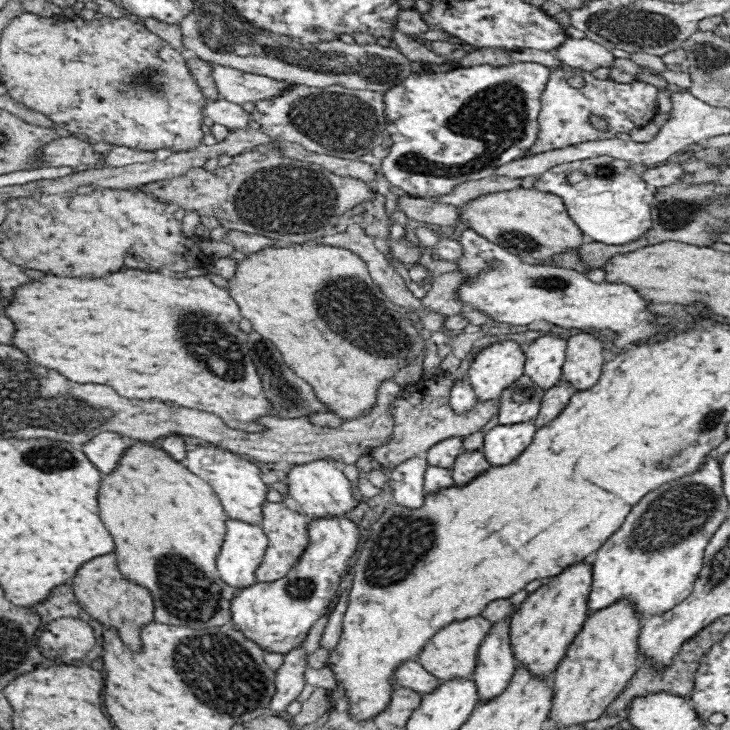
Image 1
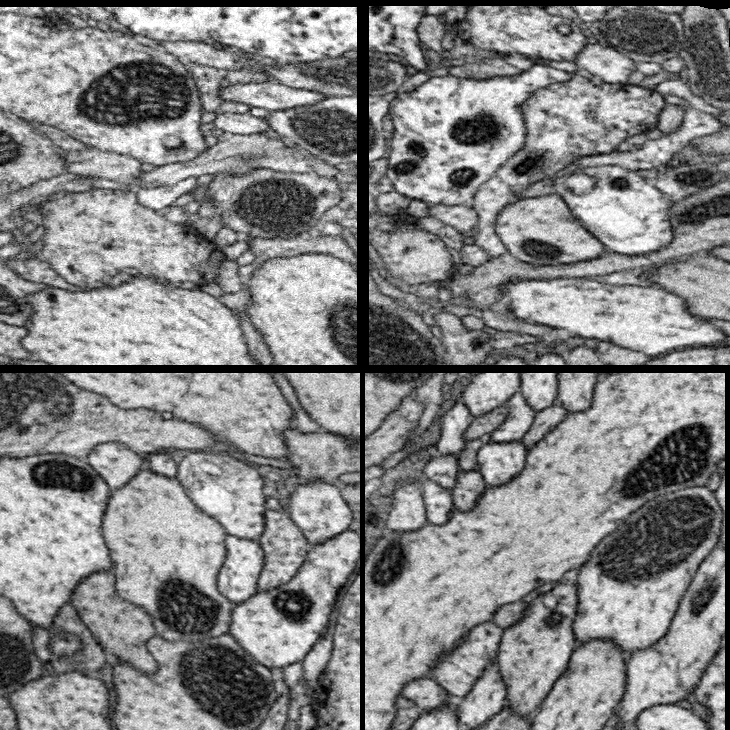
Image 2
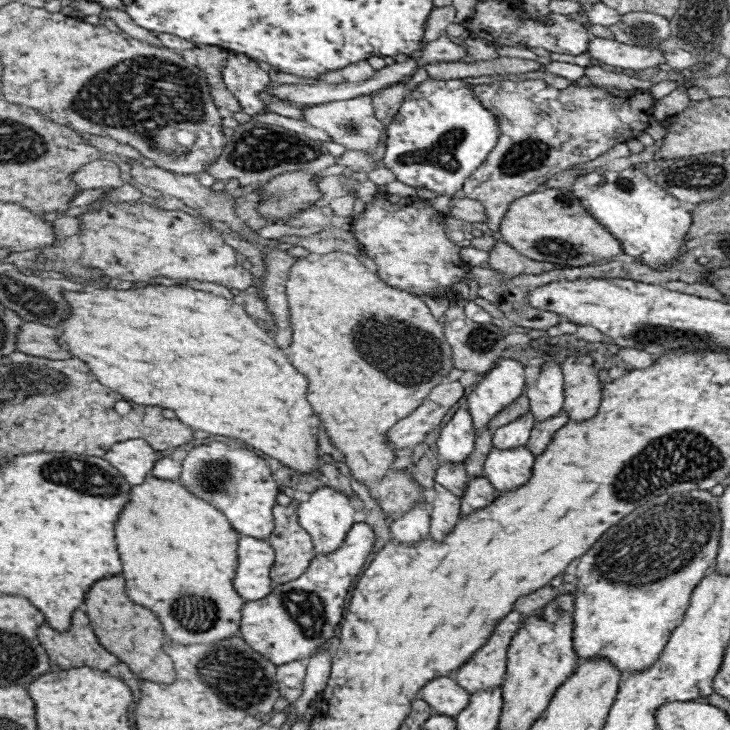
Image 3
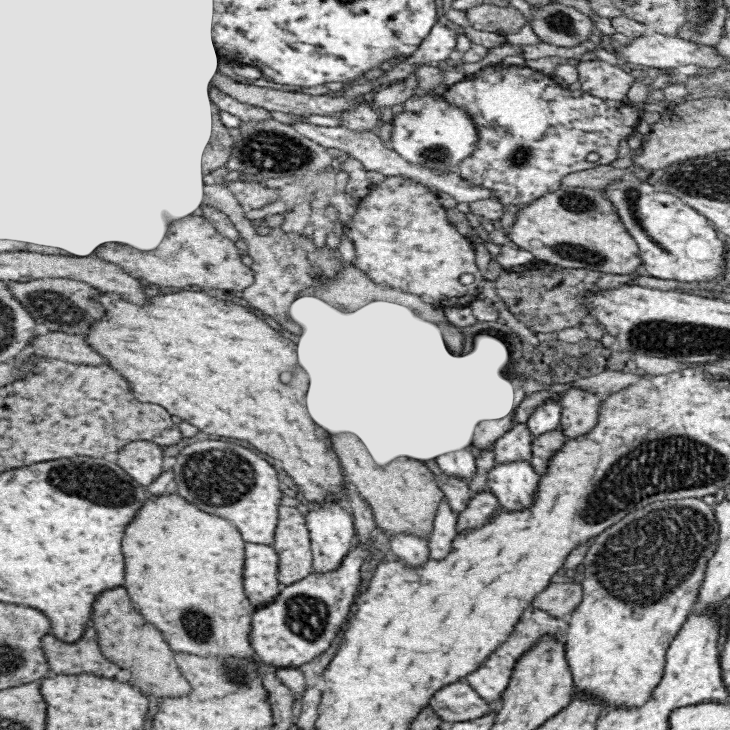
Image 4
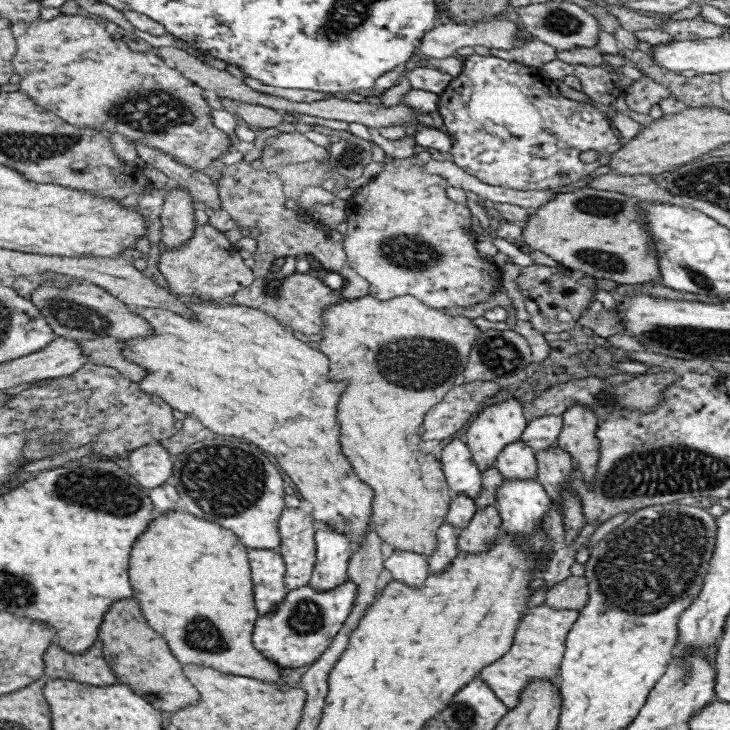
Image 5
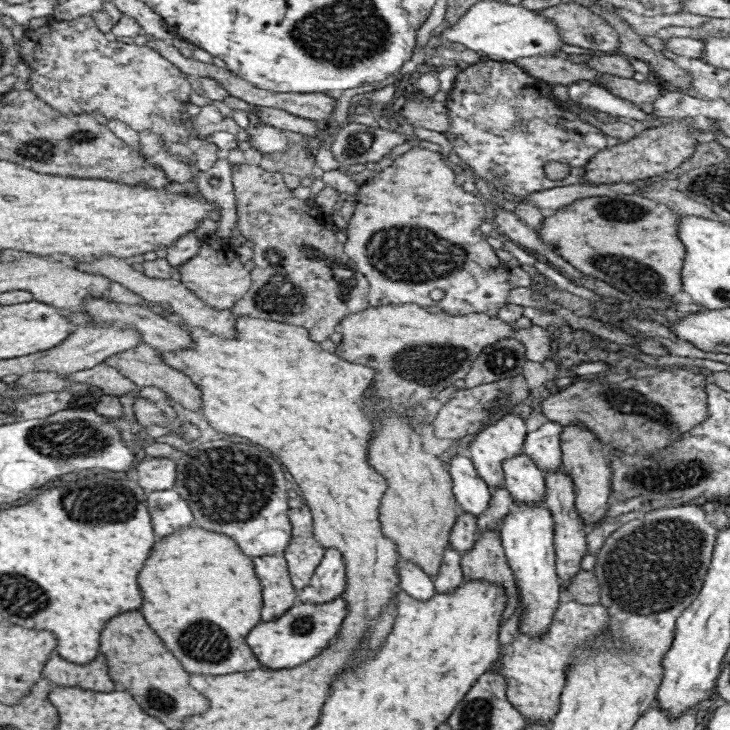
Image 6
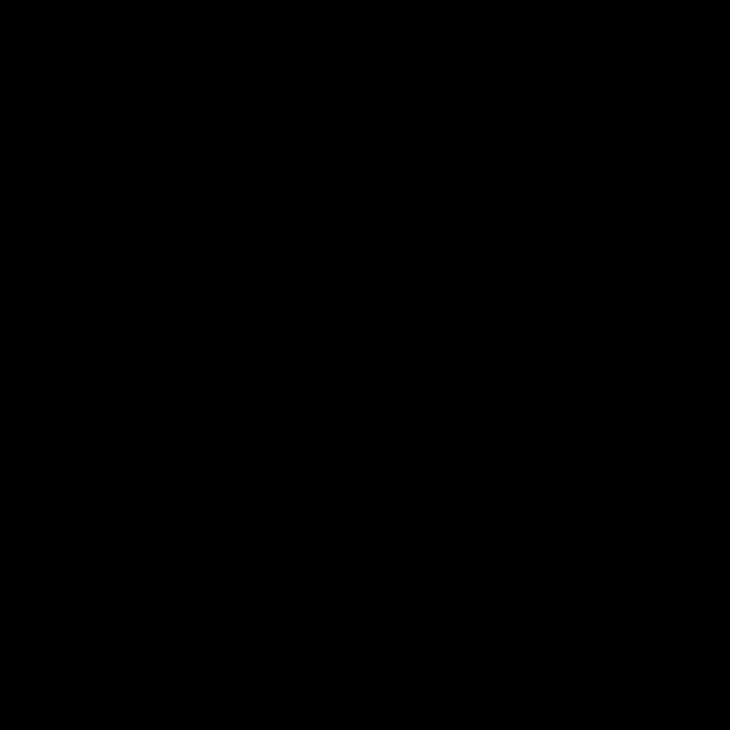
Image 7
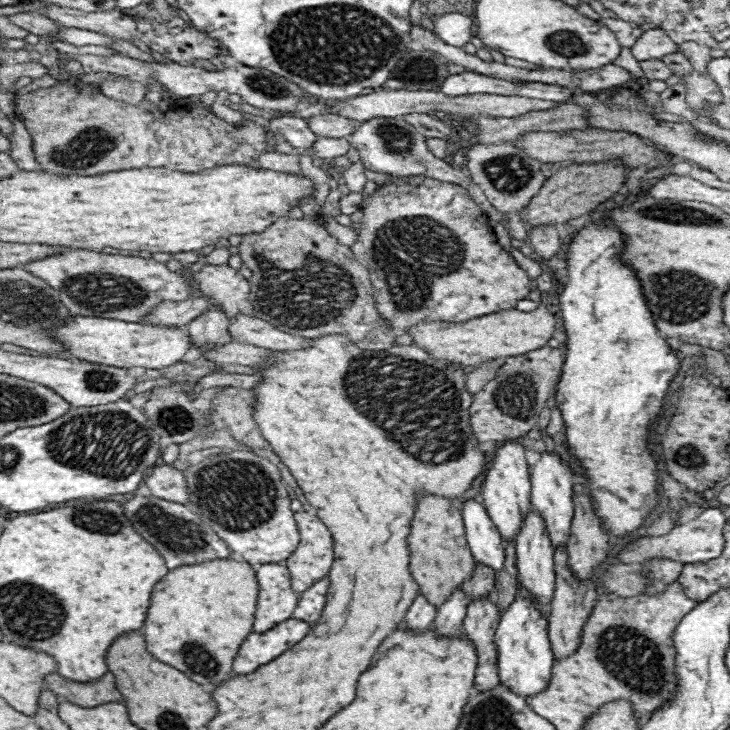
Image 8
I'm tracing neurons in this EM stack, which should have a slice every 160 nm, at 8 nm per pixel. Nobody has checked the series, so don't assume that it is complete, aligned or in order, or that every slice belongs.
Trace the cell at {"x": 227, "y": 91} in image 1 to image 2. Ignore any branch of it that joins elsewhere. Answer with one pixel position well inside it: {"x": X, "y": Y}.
{"x": 271, "y": 96}

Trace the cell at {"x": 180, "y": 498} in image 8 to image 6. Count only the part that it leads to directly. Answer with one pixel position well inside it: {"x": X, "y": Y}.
{"x": 152, "y": 474}

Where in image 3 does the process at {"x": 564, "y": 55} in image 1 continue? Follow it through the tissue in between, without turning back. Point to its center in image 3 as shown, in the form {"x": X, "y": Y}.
{"x": 617, "y": 56}

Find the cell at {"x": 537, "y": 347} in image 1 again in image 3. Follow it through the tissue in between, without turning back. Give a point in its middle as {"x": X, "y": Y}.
{"x": 545, "y": 396}

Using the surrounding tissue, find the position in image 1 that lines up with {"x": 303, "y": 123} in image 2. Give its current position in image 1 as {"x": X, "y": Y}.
{"x": 311, "y": 117}

